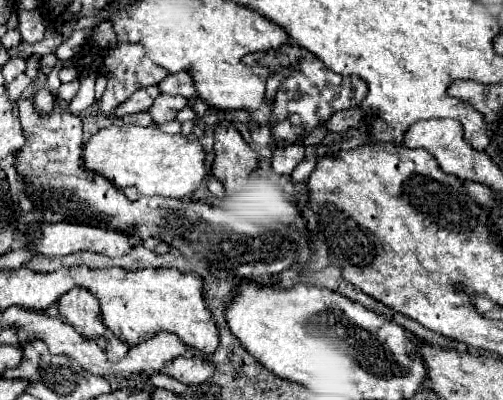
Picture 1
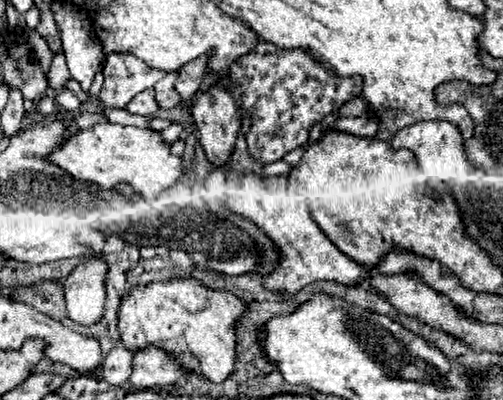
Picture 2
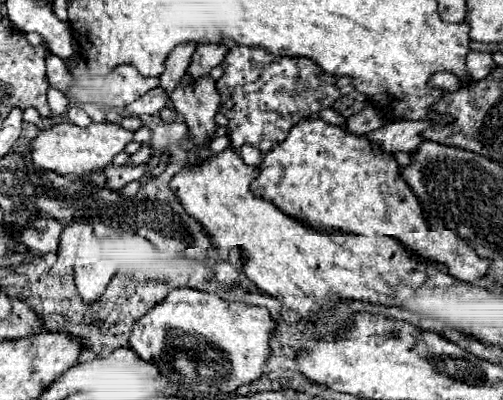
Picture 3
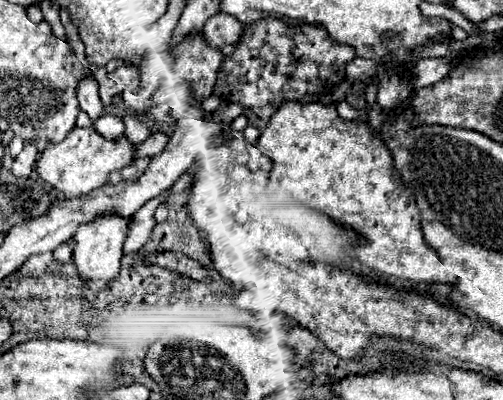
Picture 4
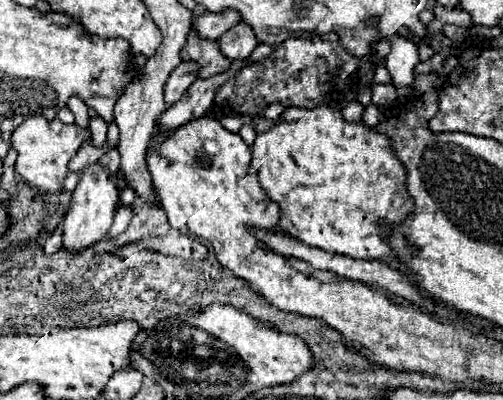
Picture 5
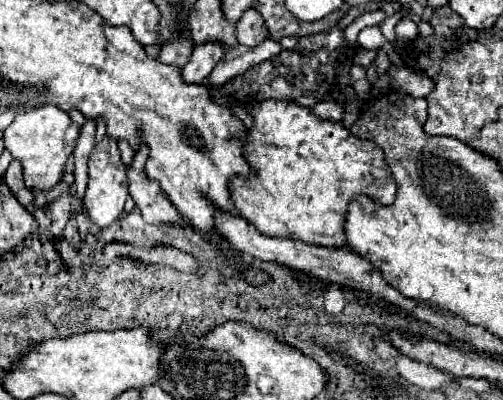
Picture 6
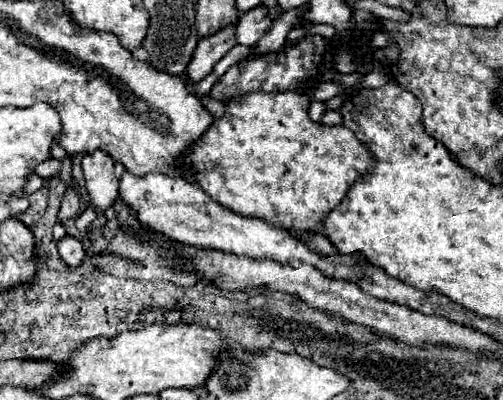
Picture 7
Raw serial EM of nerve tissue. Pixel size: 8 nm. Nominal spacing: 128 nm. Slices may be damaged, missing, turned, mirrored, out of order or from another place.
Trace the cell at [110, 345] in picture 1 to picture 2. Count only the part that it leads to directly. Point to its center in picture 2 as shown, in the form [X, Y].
[118, 367]

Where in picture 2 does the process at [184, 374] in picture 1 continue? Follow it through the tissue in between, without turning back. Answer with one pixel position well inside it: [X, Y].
[153, 368]

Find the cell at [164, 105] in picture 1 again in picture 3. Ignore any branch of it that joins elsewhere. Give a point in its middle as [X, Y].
[179, 61]

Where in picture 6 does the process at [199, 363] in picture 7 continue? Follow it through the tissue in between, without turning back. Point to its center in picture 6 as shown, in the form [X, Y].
[92, 369]

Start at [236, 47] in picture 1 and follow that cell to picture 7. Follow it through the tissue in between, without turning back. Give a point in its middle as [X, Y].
[104, 1]

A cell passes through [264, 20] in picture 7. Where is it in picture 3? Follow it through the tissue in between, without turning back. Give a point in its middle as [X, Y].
[209, 55]

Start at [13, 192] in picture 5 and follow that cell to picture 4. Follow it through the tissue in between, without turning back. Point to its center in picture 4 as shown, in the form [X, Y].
[25, 165]

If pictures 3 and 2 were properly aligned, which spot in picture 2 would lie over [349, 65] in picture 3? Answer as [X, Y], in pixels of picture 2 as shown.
[353, 58]

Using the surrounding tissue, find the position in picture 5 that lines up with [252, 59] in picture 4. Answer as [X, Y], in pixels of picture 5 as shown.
[254, 78]

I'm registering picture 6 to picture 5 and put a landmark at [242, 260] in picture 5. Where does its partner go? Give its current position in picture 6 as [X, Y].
[234, 264]

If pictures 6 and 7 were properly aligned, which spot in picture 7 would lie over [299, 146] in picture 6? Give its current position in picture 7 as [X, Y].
[294, 142]

